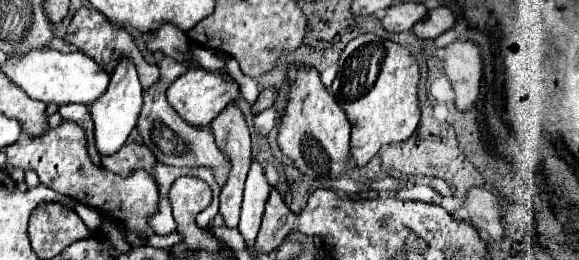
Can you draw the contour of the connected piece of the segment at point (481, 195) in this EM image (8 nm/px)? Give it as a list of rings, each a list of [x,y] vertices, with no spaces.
[[[479,187],[469,189],[463,207],[471,217],[471,223],[479,231],[485,231],[493,239],[503,237],[503,229],[505,229],[505,225],[501,221],[503,211],[501,211],[501,207],[497,203],[497,197],[491,191],[479,189]]]

